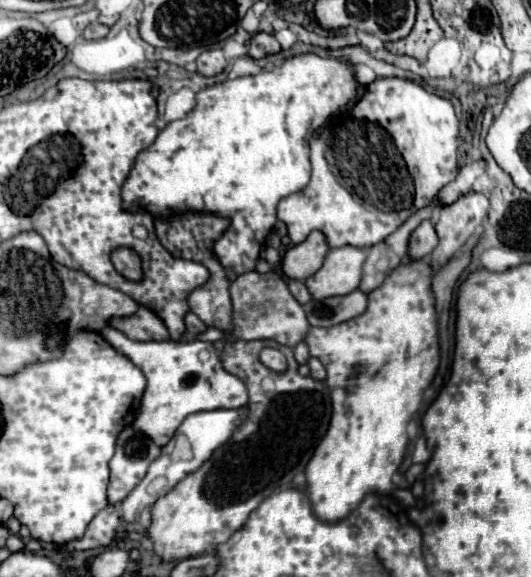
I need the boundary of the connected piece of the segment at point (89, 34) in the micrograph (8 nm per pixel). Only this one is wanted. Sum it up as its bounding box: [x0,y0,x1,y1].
[84,24,108,40]

